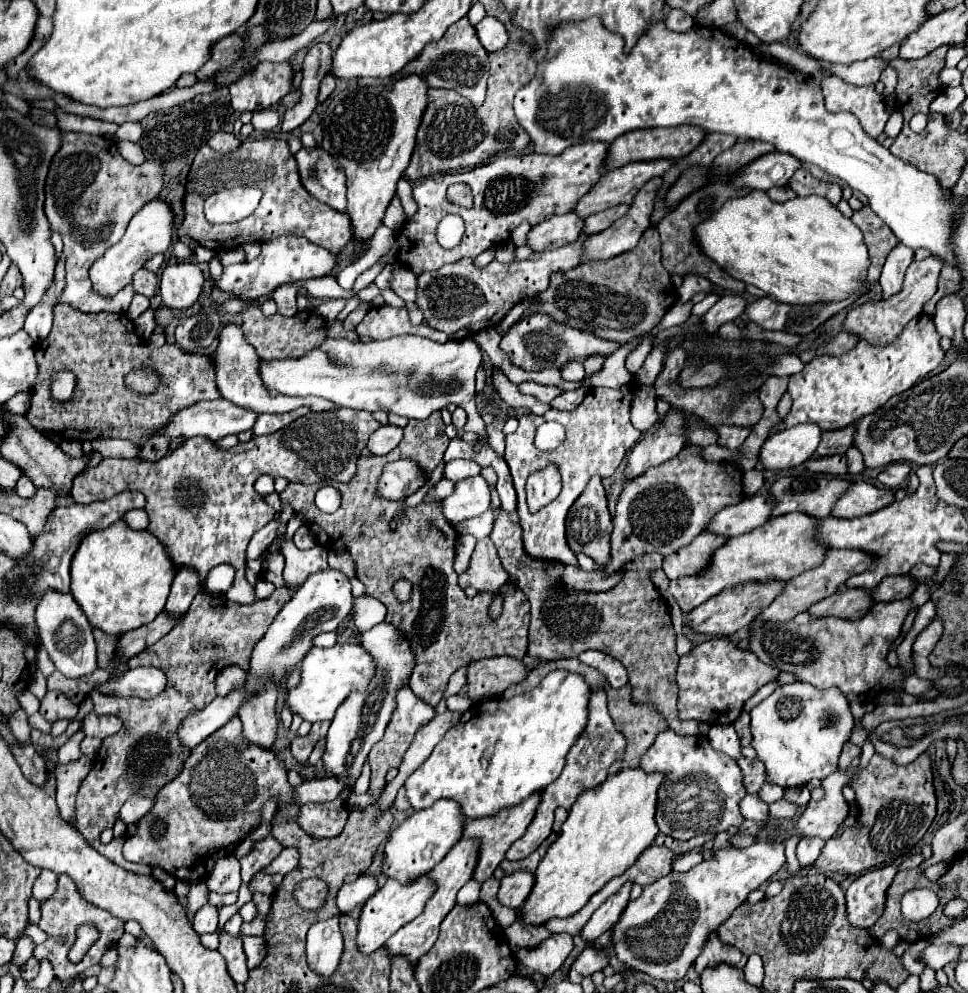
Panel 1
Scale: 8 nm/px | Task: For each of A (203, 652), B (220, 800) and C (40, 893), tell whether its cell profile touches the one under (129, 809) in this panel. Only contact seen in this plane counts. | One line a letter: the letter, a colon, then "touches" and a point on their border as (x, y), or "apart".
A: touches (131, 796)
B: touches (149, 810)
C: apart

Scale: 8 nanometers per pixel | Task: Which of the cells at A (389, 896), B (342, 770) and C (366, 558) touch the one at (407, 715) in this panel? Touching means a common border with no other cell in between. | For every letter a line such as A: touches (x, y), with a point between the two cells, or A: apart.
A: apart
B: touches (389, 722)
C: touches (420, 698)

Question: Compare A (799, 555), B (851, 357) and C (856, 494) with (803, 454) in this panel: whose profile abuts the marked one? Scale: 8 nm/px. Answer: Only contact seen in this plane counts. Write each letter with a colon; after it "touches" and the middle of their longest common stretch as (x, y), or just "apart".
A: apart
B: touches (799, 424)
C: apart

